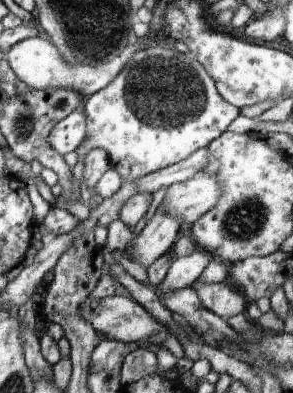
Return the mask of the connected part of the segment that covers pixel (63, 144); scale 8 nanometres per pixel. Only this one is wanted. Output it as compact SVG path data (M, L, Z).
M75 109L69 116L60 120L51 129L48 136L49 144L61 156L73 152L85 140L86 137L86 114Z

